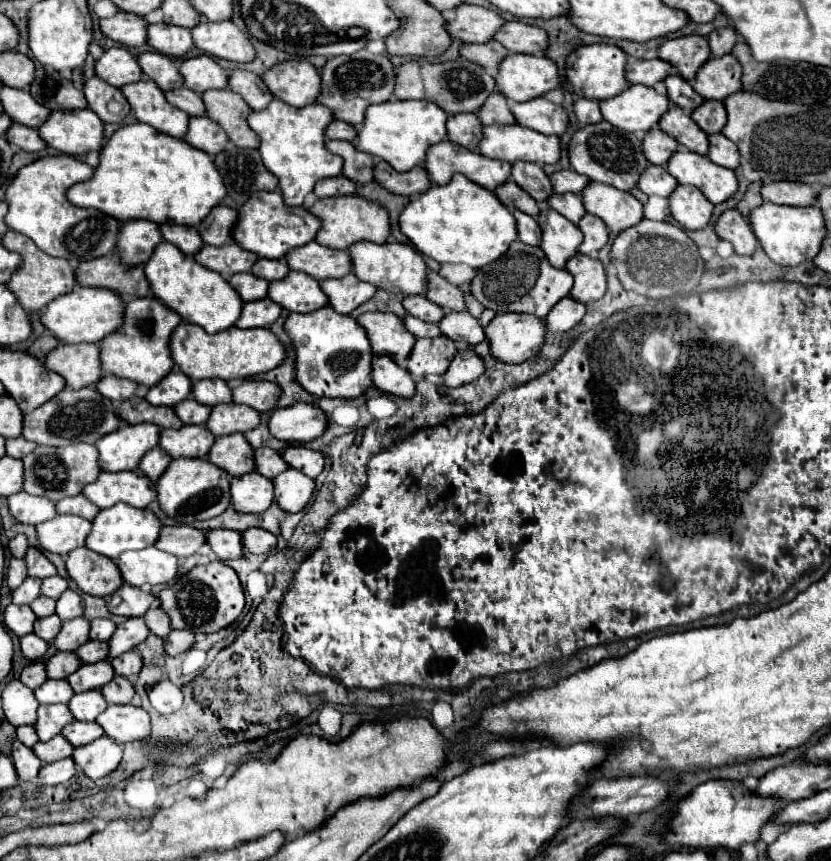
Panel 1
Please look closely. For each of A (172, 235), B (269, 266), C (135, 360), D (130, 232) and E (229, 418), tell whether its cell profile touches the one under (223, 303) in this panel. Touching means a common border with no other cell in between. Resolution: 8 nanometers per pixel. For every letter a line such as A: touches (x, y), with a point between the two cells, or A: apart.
A: touches (178, 248)
B: apart
C: touches (169, 309)
D: touches (152, 252)
E: apart

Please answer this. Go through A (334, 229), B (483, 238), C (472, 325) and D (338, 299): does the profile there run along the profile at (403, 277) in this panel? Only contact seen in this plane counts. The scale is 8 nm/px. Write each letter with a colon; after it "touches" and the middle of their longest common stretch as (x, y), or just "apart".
A: touches (367, 241)
B: touches (418, 251)
C: apart
D: touches (364, 281)

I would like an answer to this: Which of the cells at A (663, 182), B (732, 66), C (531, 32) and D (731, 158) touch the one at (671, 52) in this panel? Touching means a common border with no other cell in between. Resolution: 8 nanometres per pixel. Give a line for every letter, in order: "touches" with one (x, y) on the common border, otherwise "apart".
A: apart
B: touches (700, 67)
C: apart
D: apart

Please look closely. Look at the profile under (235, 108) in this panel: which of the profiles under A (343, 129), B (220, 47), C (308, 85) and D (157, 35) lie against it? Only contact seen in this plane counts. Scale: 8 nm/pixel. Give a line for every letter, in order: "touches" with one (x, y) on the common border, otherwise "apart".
A: apart
B: apart
C: apart
D: apart

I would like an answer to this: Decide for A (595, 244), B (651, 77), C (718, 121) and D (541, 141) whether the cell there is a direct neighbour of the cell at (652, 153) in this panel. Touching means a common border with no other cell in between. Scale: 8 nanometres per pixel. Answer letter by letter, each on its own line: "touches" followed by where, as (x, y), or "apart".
A: apart
B: apart
C: apart
D: apart

